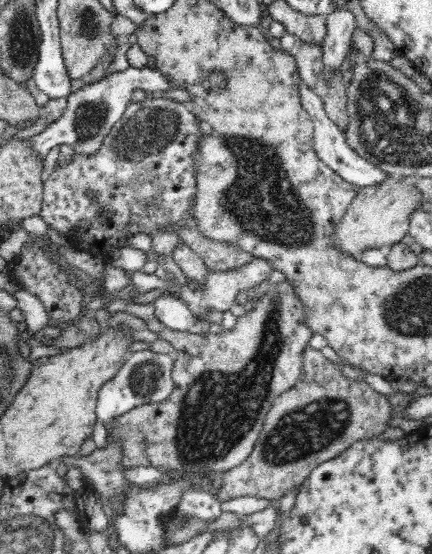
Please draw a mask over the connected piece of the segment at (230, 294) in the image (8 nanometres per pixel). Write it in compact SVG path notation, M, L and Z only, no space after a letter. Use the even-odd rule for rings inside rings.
M254 259L236 271L208 273L203 290L191 289L182 282L176 295L188 304L194 315L207 318L210 311L228 311L240 291L251 287L262 289L270 273L271 265L267 261Z

